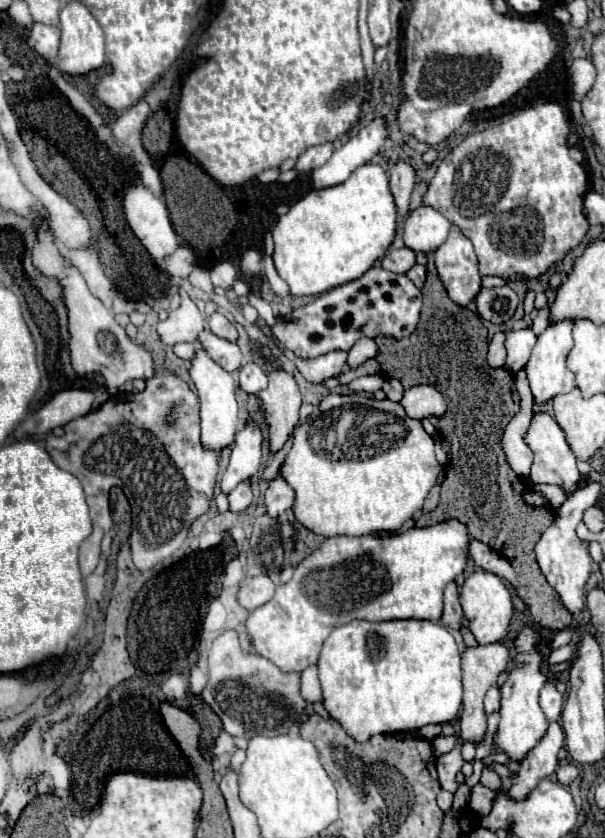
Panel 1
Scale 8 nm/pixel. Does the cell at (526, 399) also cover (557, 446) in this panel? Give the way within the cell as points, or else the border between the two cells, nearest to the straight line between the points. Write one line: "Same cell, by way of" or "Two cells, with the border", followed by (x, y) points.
Two cells, with the border (528, 478), (531, 472), (534, 455), (533, 450), (530, 450), (529, 444), (525, 441), (525, 437), (526, 432), (529, 430), (534, 413)

